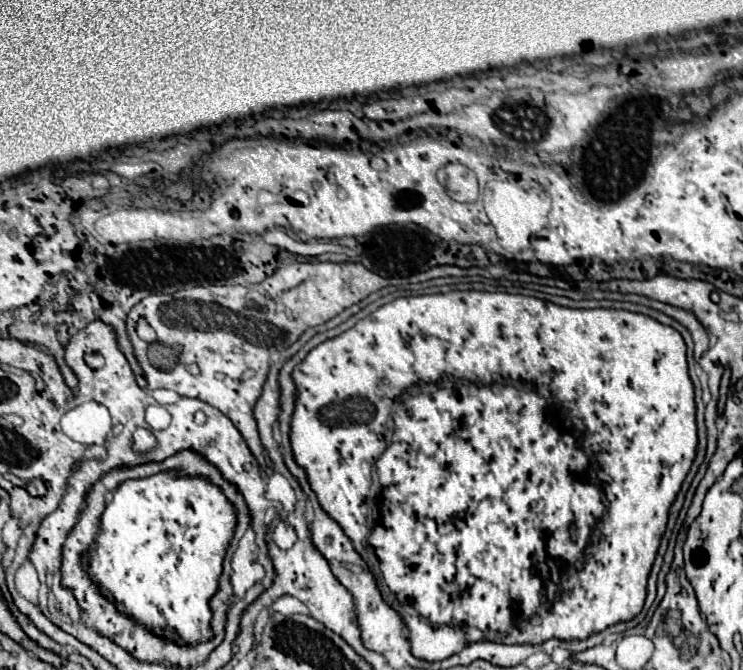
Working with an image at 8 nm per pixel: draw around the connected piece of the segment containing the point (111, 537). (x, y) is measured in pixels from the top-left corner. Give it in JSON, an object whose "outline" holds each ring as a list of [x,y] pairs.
{"outline":[[[167,470],[167,472],[147,476],[147,478],[125,480],[123,484],[119,484],[113,490],[113,498],[105,504],[105,510],[99,518],[99,534],[95,538],[95,544],[83,552],[81,560],[85,564],[85,572],[91,578],[95,578],[95,582],[99,584],[101,594],[107,596],[121,614],[133,618],[137,624],[143,624],[147,630],[151,630],[157,636],[163,636],[165,640],[173,640],[177,644],[199,644],[199,642],[207,642],[213,638],[213,628],[211,628],[213,610],[209,606],[209,598],[215,596],[215,592],[219,590],[219,576],[223,572],[223,558],[225,558],[229,542],[235,534],[235,528],[237,528],[237,512],[235,512],[233,504],[225,498],[221,488],[217,488],[215,484],[211,484],[203,476],[183,476],[177,470]]]}

